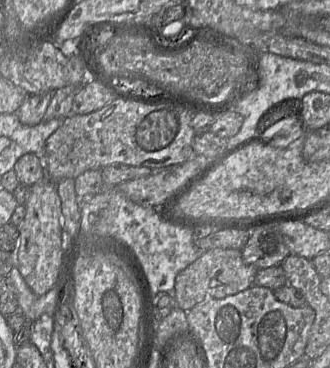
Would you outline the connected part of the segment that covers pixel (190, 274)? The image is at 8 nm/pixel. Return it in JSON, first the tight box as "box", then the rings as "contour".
{"box":[174,249,258,311],"contour":[[[211,249],[178,273],[175,279],[174,298],[184,311],[191,310],[198,303],[211,299],[223,299],[237,294],[253,285],[258,269],[245,263],[241,250]]]}

